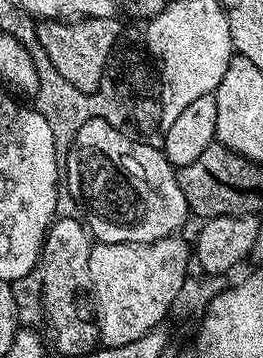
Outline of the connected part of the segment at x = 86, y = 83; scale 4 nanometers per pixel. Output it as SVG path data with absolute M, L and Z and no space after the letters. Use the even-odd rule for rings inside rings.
M89 18L88 20L45 20L38 25L39 42L45 48L49 61L57 68L58 74L67 76L78 89L87 92L97 90L95 84L102 71L103 60L107 55L111 42L119 42L118 19L115 18Z

